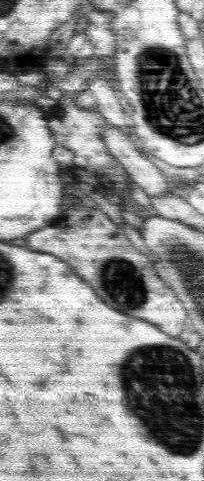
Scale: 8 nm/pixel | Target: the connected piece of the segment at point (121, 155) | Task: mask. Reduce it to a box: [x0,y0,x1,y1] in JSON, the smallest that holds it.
[102,124,170,196]

